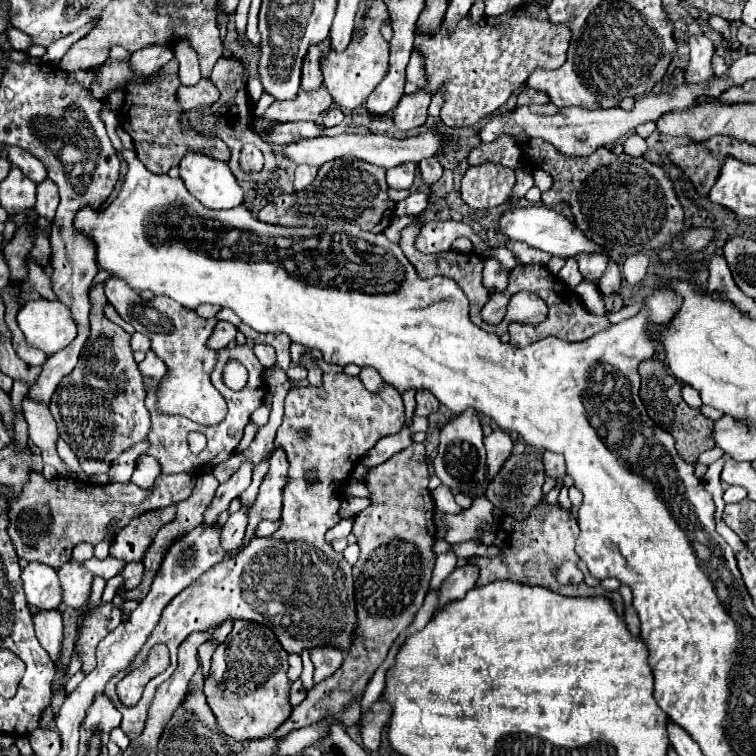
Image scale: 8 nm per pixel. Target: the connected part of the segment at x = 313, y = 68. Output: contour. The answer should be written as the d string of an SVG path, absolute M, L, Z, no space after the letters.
M310 47L306 53L306 63L302 65L302 91L314 91L322 85L322 71L320 71L320 49Z

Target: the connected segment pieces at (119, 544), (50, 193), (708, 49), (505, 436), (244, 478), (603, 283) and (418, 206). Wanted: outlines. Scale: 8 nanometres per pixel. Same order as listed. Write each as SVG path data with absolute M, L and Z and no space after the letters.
M176 507L148 511L146 515L132 521L132 525L122 529L120 535L116 535L114 543L110 545L110 555L124 561L142 561L158 529L166 523L172 523L174 519Z
M46 179L46 183L38 185L38 201L36 201L36 213L40 217L46 217L48 221L54 219L58 207L58 187L54 187L54 181Z
M690 35L690 63L686 71L688 83L702 83L702 79L710 79L714 75L710 67L710 59L714 55L714 43L704 35Z
M496 429L488 437L484 437L484 445L486 445L486 455L488 455L488 479L492 479L500 471L502 463L510 457L514 441L510 433Z
M242 463L242 467L226 481L222 483L218 489L216 489L216 495L212 499L212 503L206 507L204 511L204 525L214 525L218 521L218 517L228 511L230 503L250 485L252 481L252 463Z
M610 261L604 277L600 279L600 287L598 287L598 289L602 291L602 295L618 293L618 291L620 291L620 281L622 281L622 277L620 277L620 267L618 267L614 261Z
M414 193L410 197L406 197L404 201L400 201L396 205L396 217L402 217L402 215L420 215L420 211L424 211L428 205L428 195L426 193Z

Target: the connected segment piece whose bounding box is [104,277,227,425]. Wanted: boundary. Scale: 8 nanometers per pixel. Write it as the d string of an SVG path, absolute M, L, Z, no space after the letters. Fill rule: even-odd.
M110 277L104 281L104 293L118 315L130 323L138 333L144 333L152 341L152 351L166 363L166 383L160 391L158 409L168 415L190 417L200 425L216 425L227 414L227 404L222 395L210 383L210 373L216 363L216 353L206 349L206 339L214 331L216 319L202 319L192 309L182 307L174 299L160 295L142 299L134 289L130 289L124 279Z

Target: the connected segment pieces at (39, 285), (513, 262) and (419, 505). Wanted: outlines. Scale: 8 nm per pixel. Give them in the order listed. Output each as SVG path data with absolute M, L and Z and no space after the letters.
M28 259L27 268L27 279L30 281L30 285L32 285L42 297L56 301L58 297L56 297L56 293L52 291L52 279L50 279L50 273L48 273L46 269L42 269L40 265L36 265L32 259Z
M494 247L494 255L492 257L498 259L506 269L514 269L518 265L516 255L510 249L504 249L504 247Z
M422 443L402 449L400 453L392 455L386 463L370 469L366 477L366 485L372 491L372 505L356 515L354 531L352 531L358 537L358 545L360 545L360 559L354 565L354 587L356 587L356 599L358 599L358 639L354 639L354 647L350 647L350 651L346 653L344 665L332 677L324 679L322 683L314 685L312 691L308 691L308 697L298 707L292 709L286 723L282 723L282 727L278 727L270 735L272 739L282 739L294 729L302 729L308 723L316 723L324 719L326 715L340 713L350 701L360 699L366 689L366 683L370 681L378 665L384 661L396 637L412 623L416 611L420 609L428 593L428 583L430 583L430 575L432 575L432 567L436 559L436 555L432 553L436 523L434 523L434 501L428 491L429 479Z

